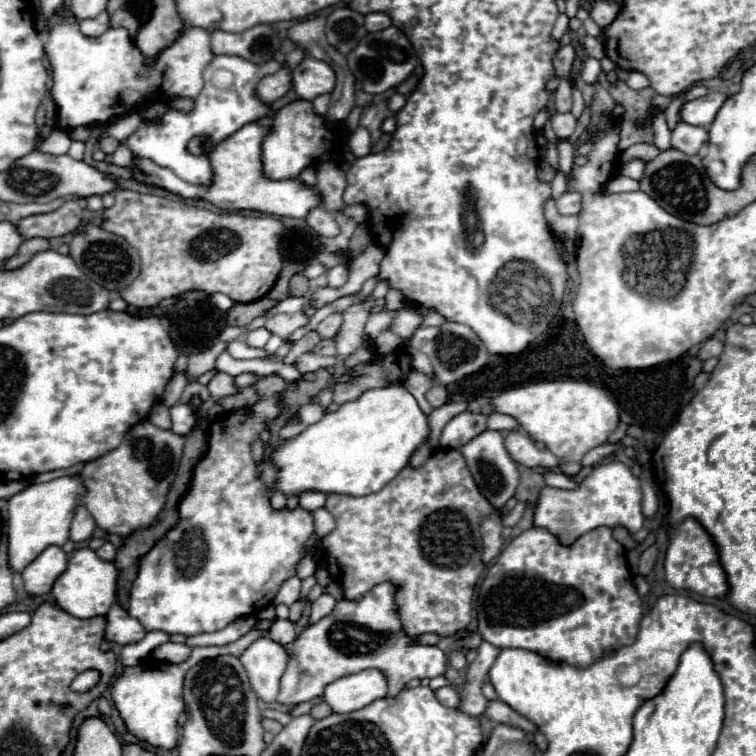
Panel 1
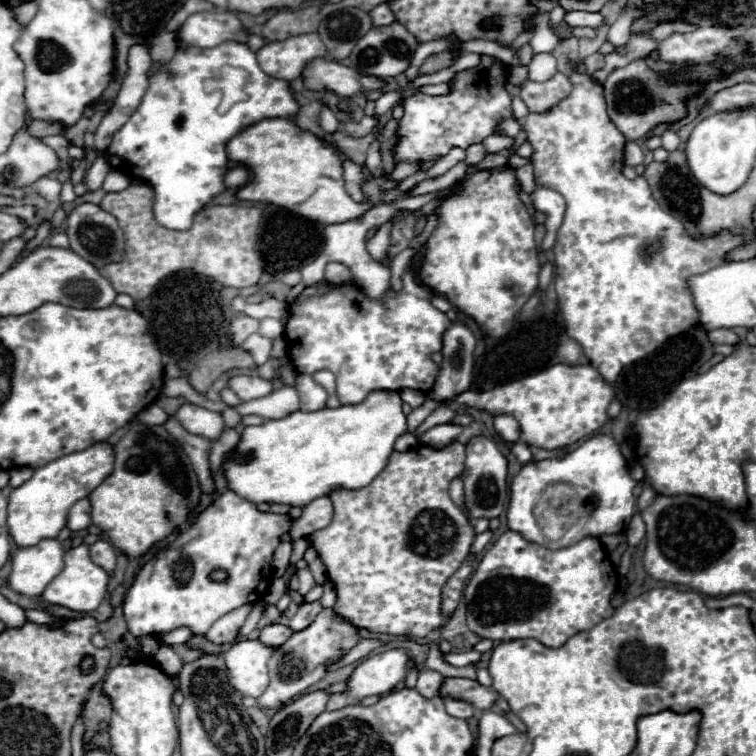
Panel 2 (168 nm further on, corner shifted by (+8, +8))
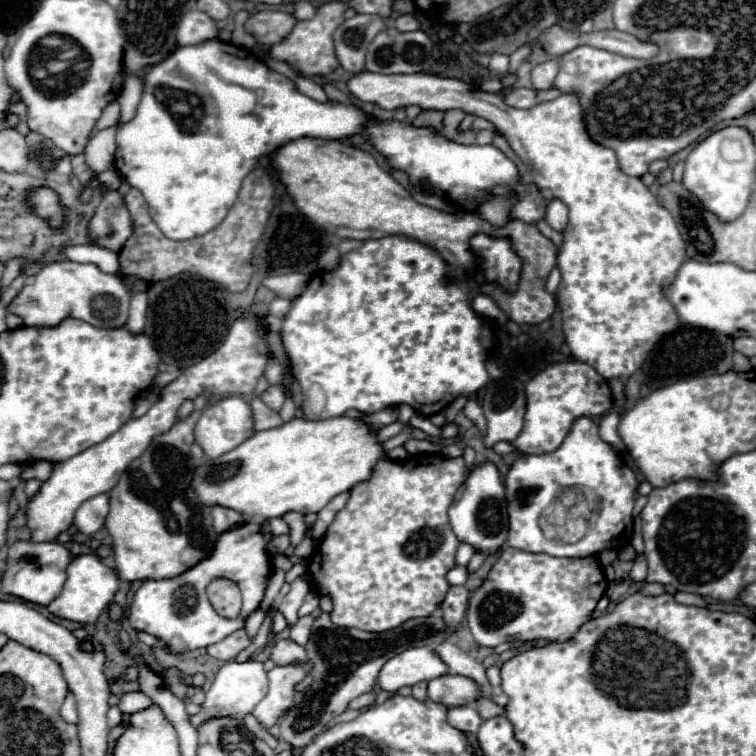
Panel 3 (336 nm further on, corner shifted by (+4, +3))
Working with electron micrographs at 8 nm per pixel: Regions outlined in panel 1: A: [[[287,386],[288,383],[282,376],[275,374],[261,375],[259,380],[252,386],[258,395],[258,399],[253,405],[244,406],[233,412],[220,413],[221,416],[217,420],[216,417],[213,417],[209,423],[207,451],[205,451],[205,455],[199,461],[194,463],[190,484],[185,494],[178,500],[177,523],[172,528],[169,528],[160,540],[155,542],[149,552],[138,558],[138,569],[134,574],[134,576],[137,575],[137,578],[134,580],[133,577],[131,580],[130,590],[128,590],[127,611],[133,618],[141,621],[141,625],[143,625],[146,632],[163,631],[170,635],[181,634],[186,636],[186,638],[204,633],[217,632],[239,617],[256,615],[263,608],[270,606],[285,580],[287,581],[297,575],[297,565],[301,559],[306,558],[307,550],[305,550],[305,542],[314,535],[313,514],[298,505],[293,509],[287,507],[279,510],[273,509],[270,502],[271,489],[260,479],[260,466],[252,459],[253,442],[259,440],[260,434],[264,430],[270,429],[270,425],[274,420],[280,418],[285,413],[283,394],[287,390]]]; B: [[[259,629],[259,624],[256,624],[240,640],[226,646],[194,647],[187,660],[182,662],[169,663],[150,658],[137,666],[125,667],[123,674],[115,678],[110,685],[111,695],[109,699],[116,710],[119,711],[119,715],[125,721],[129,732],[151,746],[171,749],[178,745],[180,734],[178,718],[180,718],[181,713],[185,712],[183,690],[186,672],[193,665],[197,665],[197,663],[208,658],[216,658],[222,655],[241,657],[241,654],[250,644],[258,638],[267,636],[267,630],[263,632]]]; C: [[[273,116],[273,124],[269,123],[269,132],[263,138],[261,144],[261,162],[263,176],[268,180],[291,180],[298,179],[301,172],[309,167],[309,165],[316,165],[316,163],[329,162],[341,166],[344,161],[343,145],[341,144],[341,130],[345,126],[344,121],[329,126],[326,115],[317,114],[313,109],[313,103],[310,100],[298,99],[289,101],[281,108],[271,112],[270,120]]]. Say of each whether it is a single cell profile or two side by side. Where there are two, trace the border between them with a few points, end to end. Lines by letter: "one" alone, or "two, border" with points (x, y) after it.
A: one
B: one
C: one

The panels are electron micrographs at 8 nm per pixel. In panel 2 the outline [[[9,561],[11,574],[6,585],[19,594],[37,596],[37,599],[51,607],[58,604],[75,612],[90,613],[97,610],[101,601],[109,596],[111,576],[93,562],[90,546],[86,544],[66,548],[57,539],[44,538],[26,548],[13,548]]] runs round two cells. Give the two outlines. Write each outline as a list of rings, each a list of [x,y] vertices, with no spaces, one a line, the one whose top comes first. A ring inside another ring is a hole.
[[[47,538],[26,548],[13,548],[6,585],[19,594],[40,599],[50,581],[62,572],[65,548],[59,540]]]
[[[80,544],[77,547],[67,547],[64,551],[64,567],[56,578],[50,581],[41,601],[53,607],[58,604],[69,610],[80,613],[90,613],[100,607],[101,601],[109,596],[110,575],[101,566],[97,566],[90,555],[90,546]]]

